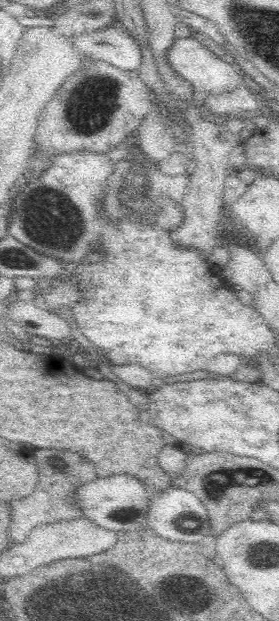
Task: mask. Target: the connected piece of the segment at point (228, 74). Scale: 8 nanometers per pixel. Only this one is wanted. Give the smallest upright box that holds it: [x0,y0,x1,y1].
[164,37,243,107]

